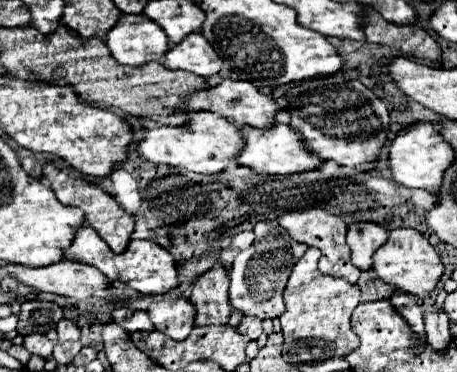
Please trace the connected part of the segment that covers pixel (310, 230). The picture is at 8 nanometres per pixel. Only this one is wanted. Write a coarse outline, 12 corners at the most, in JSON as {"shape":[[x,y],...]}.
{"shape":[[321,208],[285,212],[279,218],[295,242],[323,252],[323,272],[345,266],[345,280],[357,284],[347,224]]}

